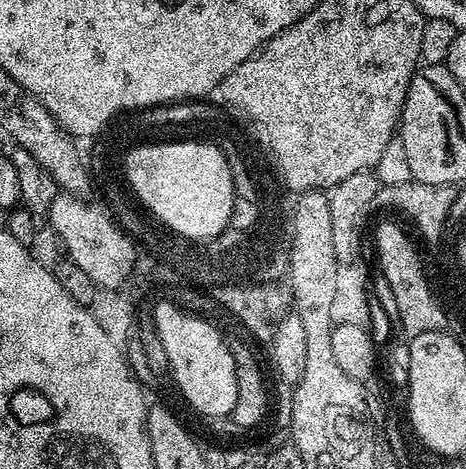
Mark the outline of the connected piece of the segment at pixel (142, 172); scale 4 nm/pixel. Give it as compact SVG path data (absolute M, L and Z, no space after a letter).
M169 140L155 148L140 148L124 167L132 169L130 183L140 189L140 198L156 209L165 223L176 225L184 233L216 239L231 219L235 189L231 169L224 152L215 143L199 140Z

